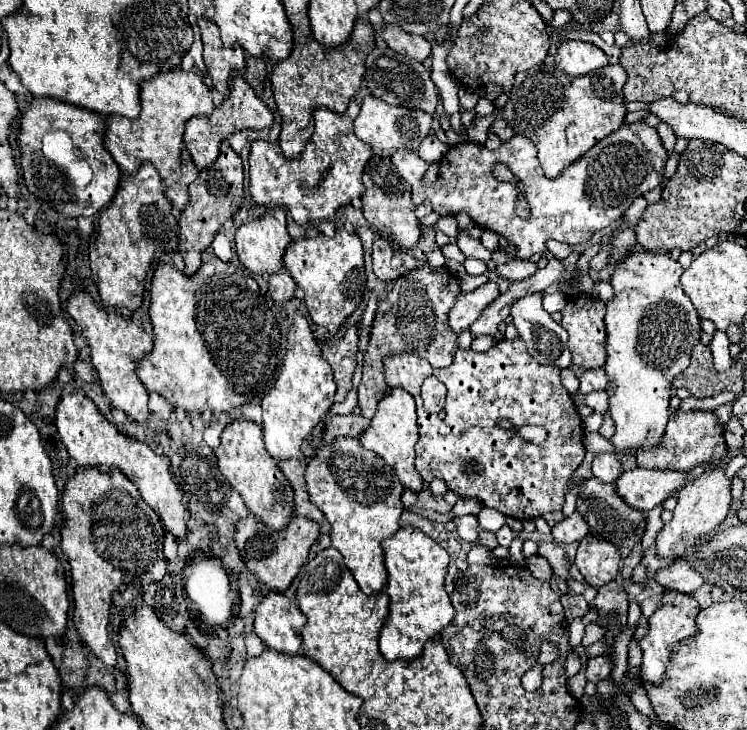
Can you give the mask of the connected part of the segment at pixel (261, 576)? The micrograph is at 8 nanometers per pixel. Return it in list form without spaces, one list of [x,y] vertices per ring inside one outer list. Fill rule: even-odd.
[[[248,516],[238,522],[234,538],[242,562],[256,576],[256,580],[270,586],[270,590],[274,592],[284,592],[296,578],[302,564],[306,562],[310,546],[316,542],[318,536],[320,536],[320,526],[302,516],[294,516],[290,524],[280,532],[268,530],[262,522],[258,522],[258,518]]]

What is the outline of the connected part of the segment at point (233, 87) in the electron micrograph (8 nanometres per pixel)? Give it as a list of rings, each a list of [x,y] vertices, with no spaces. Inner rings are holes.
[[[242,76],[232,78],[230,84],[230,96],[218,106],[210,116],[198,116],[190,122],[186,122],[186,132],[184,132],[184,144],[190,150],[190,156],[194,164],[204,170],[206,166],[212,166],[214,160],[220,156],[220,144],[226,140],[230,134],[242,132],[242,130],[264,130],[274,124],[274,114],[270,108],[256,96],[256,92],[244,82]]]

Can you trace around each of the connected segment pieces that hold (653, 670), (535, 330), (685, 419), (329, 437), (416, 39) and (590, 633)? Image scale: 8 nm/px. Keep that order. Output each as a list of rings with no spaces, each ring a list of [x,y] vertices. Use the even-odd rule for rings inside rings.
[[[666,590],[664,594],[664,606],[658,608],[652,616],[650,616],[650,630],[648,634],[642,638],[640,646],[644,652],[644,662],[642,662],[642,678],[652,684],[652,686],[660,686],[666,678],[666,666],[676,650],[676,644],[682,642],[684,638],[690,638],[692,634],[698,632],[696,626],[696,616],[700,612],[700,604],[688,596],[688,594],[680,594],[680,592],[670,592]]]
[[[526,294],[518,300],[514,300],[512,308],[510,308],[510,316],[512,316],[512,324],[516,326],[520,338],[524,340],[524,344],[528,348],[528,352],[534,356],[534,360],[538,364],[552,364],[552,366],[558,366],[558,368],[570,366],[570,352],[568,352],[568,346],[566,346],[568,334],[542,308],[542,294]]]
[[[678,412],[670,416],[666,424],[666,432],[654,448],[640,448],[636,452],[636,462],[640,468],[652,470],[692,470],[698,464],[718,466],[728,458],[724,428],[718,424],[718,416],[714,412]]]
[[[348,414],[348,416],[328,416],[326,420],[326,430],[324,430],[324,442],[332,444],[336,438],[350,436],[350,438],[360,438],[362,432],[370,426],[370,420],[364,416]]]
[[[386,26],[382,38],[394,52],[408,56],[412,60],[424,62],[430,56],[430,42],[424,36],[406,34],[404,30],[398,30],[398,26]]]
[[[590,623],[585,627],[585,635],[581,641],[581,645],[587,648],[593,643],[599,641],[604,636],[604,634],[604,628],[595,623]]]

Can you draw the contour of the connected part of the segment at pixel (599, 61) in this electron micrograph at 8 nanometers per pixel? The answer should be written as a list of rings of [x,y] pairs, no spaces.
[[[568,40],[560,44],[554,58],[556,66],[570,76],[584,76],[608,64],[608,56],[600,48],[580,40]]]

